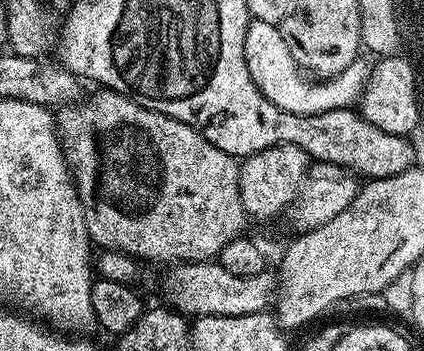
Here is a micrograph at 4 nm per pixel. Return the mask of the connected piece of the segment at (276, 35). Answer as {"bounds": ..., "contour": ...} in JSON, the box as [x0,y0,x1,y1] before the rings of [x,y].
{"bounds":[245,21,370,118],"contour":[[[250,21],[245,41],[245,59],[247,72],[251,80],[259,88],[264,101],[275,104],[278,110],[302,114],[312,118],[315,114],[332,110],[348,110],[356,107],[361,101],[361,94],[369,79],[370,63],[364,60],[352,62],[351,65],[328,80],[314,80],[291,56],[291,48],[287,48],[287,40],[280,25],[272,22]]]}

